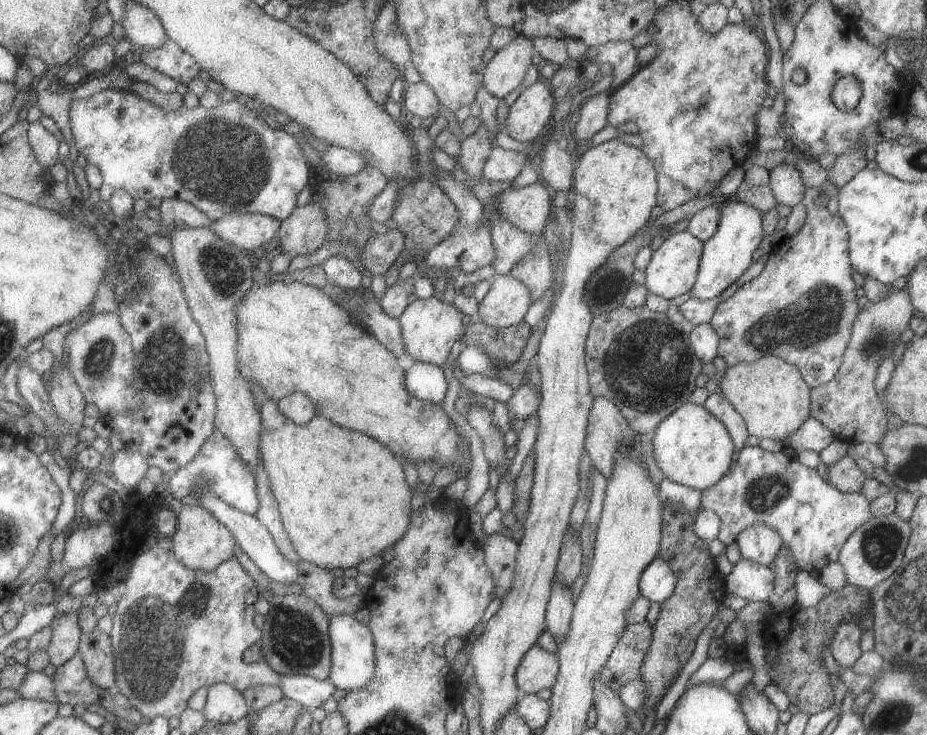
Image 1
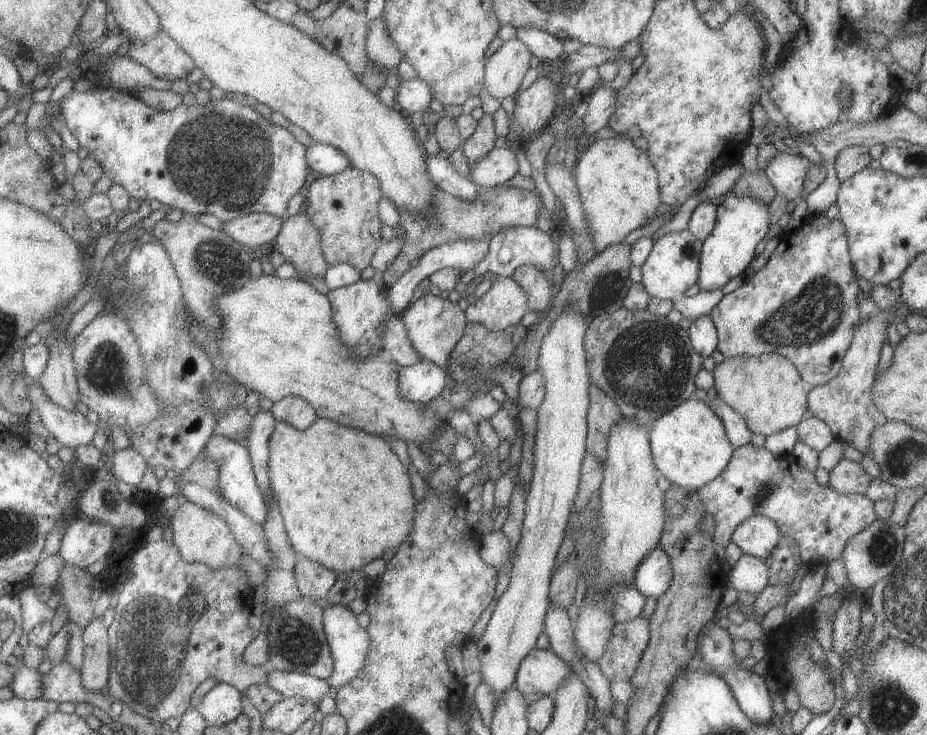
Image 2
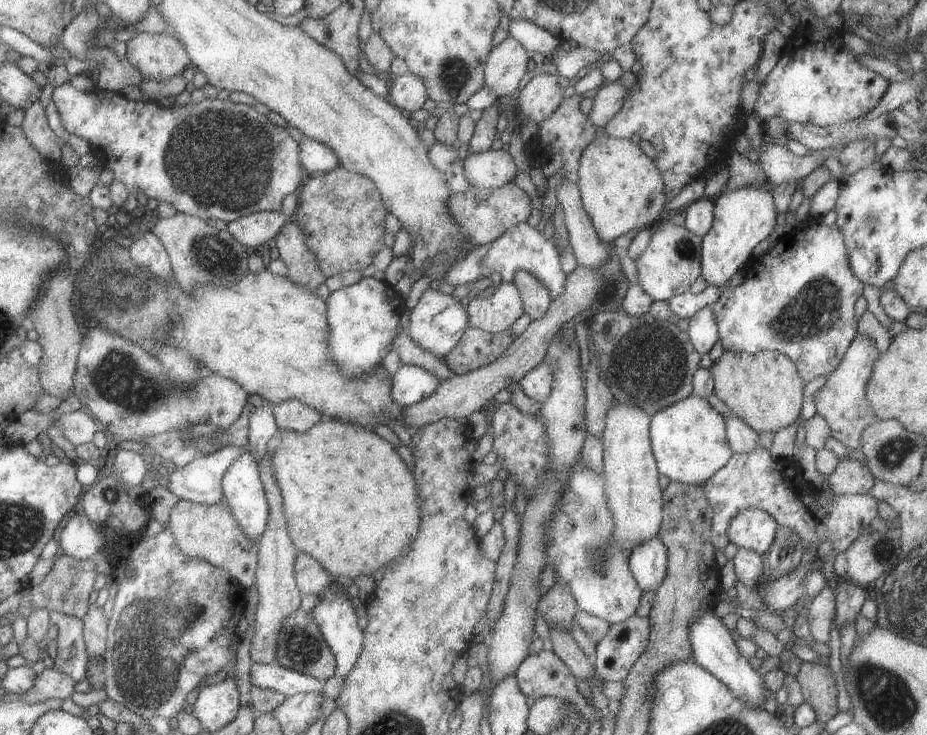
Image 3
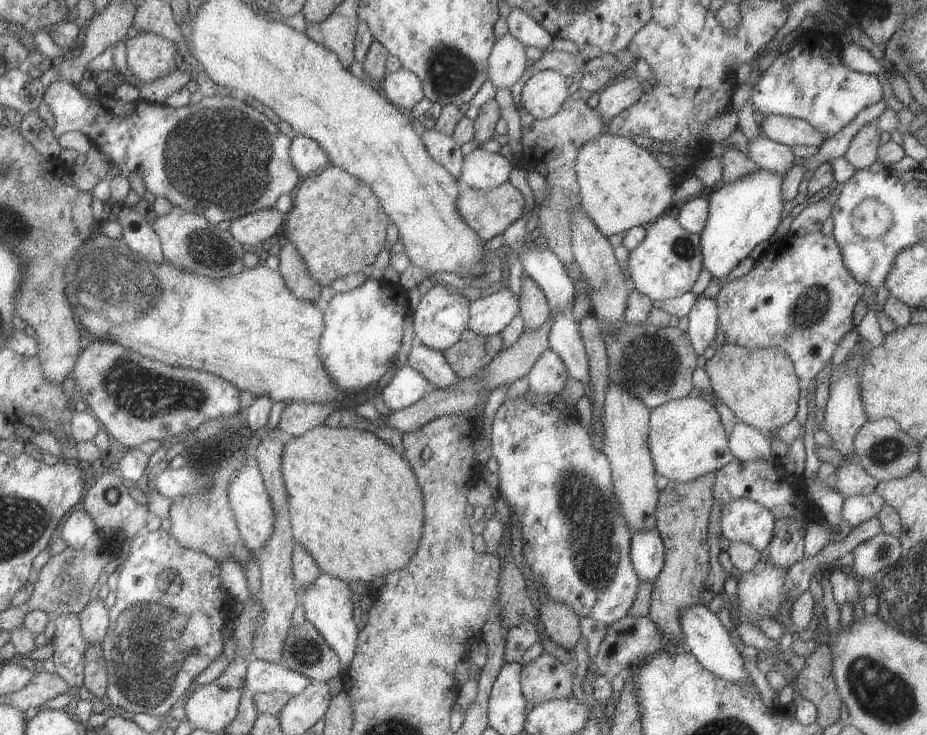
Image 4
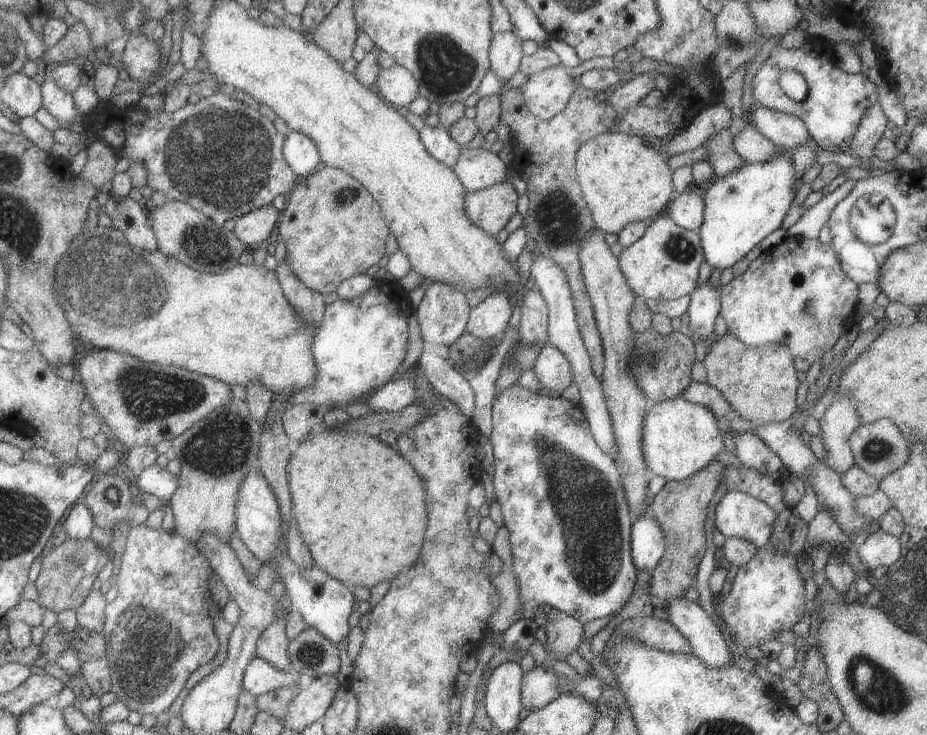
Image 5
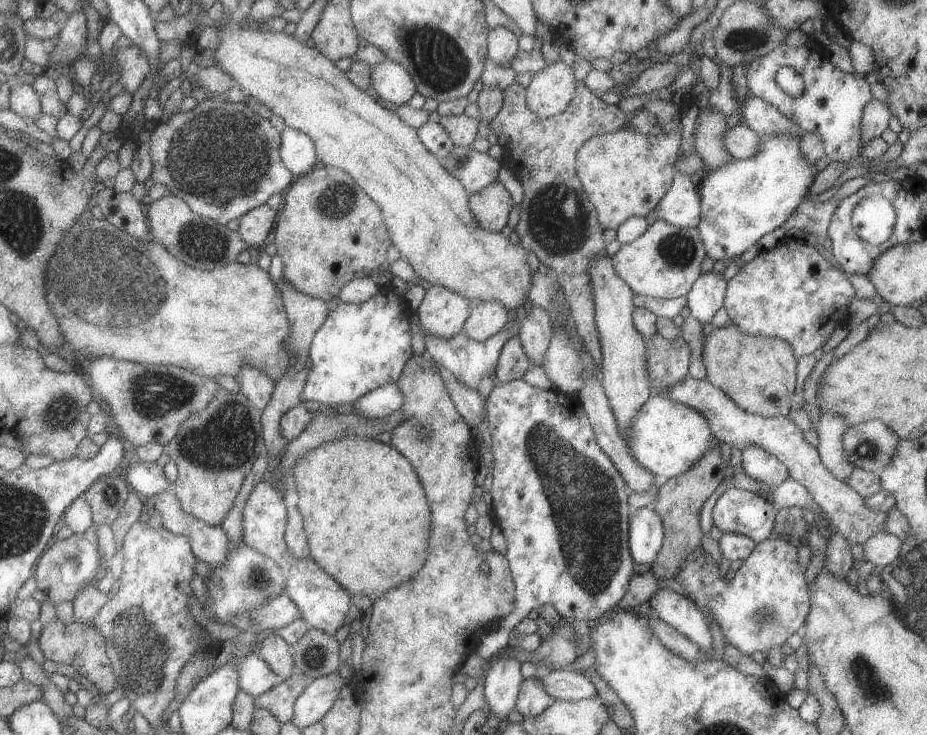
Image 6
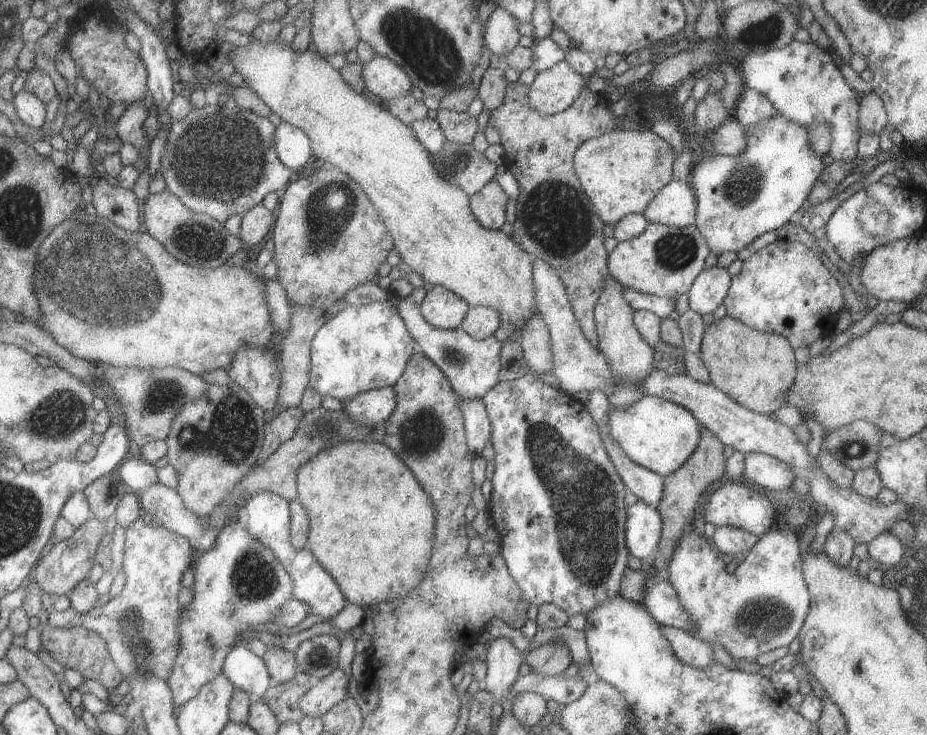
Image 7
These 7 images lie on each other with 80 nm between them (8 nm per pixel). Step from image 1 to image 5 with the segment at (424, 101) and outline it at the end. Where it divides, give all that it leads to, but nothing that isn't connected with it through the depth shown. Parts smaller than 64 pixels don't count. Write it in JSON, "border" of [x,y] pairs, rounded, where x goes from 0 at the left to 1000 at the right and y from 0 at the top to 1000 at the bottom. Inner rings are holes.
{"border":[[[428,86],[409,94],[403,121],[417,140],[435,150],[452,129],[448,105]]]}

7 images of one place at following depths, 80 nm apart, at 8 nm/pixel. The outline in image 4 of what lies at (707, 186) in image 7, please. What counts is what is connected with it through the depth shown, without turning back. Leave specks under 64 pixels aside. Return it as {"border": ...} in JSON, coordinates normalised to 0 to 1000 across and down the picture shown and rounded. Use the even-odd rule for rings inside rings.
{"border":[[[825,230],[798,239],[785,249],[769,256],[763,267],[764,293],[755,321],[757,365],[775,382],[786,373],[790,365],[823,327],[835,318],[843,299],[844,248],[847,239],[831,235]]]}

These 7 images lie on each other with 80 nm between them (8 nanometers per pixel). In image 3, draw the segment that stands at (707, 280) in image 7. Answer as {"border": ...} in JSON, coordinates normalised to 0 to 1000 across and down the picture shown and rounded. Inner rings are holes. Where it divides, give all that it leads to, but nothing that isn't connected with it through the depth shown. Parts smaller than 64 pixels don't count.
{"border":[[[765,415],[754,418],[754,422],[743,431],[740,453],[750,479],[755,483],[765,479],[775,463],[775,446]]]}

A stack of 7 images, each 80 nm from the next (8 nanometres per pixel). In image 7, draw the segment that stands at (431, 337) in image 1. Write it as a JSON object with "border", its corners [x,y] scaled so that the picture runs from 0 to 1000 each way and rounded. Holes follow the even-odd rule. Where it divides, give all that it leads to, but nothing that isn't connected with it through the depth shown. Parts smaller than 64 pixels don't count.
{"border":[[[468,388],[460,397],[452,416],[452,424],[463,444],[476,449],[491,449],[506,422],[502,408],[494,405],[475,388]]]}

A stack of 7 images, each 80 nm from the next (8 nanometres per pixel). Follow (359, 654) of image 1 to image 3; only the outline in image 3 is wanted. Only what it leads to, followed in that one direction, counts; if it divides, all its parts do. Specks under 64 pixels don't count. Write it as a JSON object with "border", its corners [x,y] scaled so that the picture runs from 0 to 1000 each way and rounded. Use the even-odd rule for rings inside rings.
{"border":[[[357,786],[353,797],[343,805],[343,816],[340,824],[333,831],[337,842],[340,845],[344,860],[347,863],[348,871],[357,883],[361,899],[360,917],[365,924],[370,925],[372,918],[381,909],[383,899],[386,897],[387,887],[391,883],[391,857],[385,852],[385,835],[379,826],[374,810],[371,810],[364,796],[361,788]]]}

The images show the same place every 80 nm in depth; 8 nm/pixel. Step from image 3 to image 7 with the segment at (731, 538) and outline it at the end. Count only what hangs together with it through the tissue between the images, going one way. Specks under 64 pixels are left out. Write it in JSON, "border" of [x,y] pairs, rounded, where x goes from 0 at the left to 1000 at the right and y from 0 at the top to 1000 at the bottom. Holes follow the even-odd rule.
{"border":[[[796,653],[786,654],[778,664],[773,664],[758,686],[758,701],[763,712],[767,712],[773,718],[776,716],[797,718],[797,721],[804,721],[817,732],[823,729],[830,722],[830,718],[837,714],[838,695],[838,691],[830,683],[828,678],[814,669],[814,667],[810,667],[808,661],[799,659]]]}

